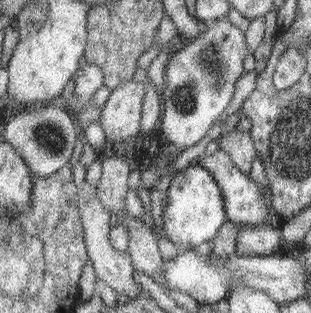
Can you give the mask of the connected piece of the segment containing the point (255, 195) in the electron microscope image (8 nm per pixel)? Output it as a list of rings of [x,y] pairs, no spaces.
[[[218,150],[214,155],[195,158],[192,164],[205,166],[217,178],[218,185],[225,193],[226,213],[229,214],[229,221],[240,226],[272,224],[272,214],[276,211],[273,208],[273,190],[271,186],[262,188],[258,182],[254,182],[252,176],[238,168],[230,153]]]

